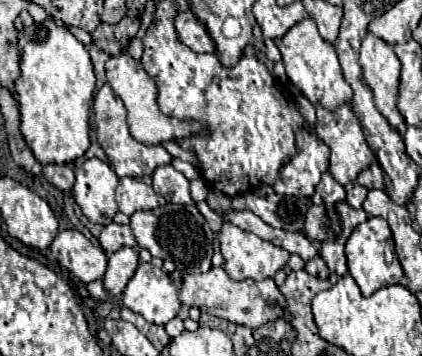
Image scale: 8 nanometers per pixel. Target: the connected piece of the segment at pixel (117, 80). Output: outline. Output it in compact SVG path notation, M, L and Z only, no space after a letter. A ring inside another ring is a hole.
M124 48L124 52L120 52L120 56L110 56L106 60L106 78L108 78L108 84L114 90L114 94L122 98L122 102L128 110L126 120L128 120L128 128L130 128L130 134L134 136L134 140L138 140L142 144L148 144L148 146L160 146L162 142L174 142L174 140L206 134L206 124L202 124L202 122L178 120L178 118L164 116L160 112L158 102L156 102L156 98L158 98L156 82L142 68L140 60L134 60L130 56L128 48Z

